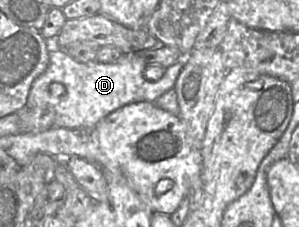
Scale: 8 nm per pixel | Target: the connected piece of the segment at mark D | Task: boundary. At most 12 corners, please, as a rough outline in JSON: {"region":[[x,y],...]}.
{"region":[[59,48],[25,106],[54,128],[92,130],[114,110],[173,89],[136,52],[82,63]]}

